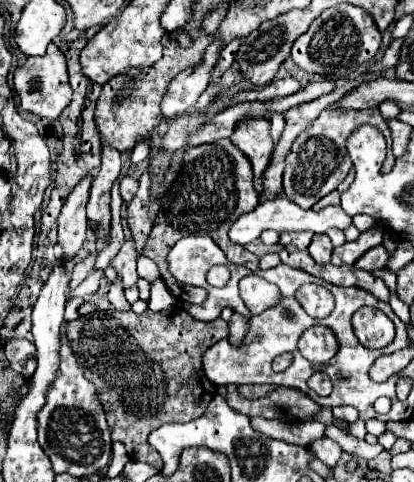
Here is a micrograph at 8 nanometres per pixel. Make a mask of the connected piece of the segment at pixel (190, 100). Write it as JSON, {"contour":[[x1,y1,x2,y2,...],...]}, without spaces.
{"contour":[[216,42,210,44,202,64,180,72,168,84,168,90,166,90,164,100,162,100,162,114,164,114,164,118,174,120,174,118,182,116,188,108,192,108,196,104,196,100,200,98,200,94,208,86,212,68,216,66,216,60,218,60,218,54,220,54,218,46,220,44,216,44]]}

